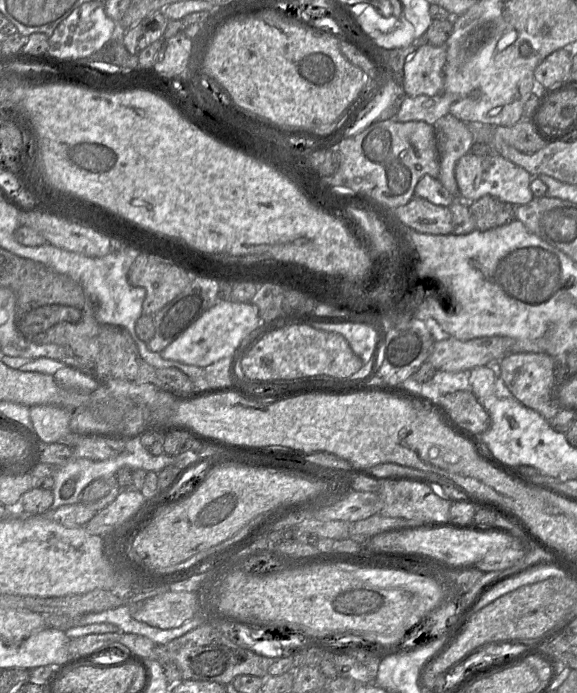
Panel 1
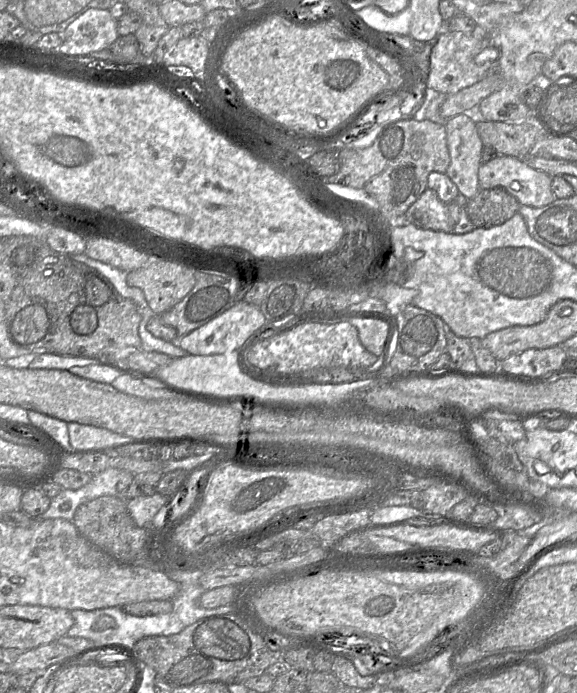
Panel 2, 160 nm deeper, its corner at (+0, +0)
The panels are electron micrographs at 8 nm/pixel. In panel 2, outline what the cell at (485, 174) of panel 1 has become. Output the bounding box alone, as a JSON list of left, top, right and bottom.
[478,155,557,208]

